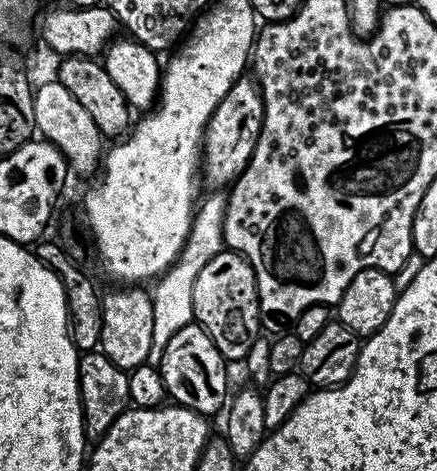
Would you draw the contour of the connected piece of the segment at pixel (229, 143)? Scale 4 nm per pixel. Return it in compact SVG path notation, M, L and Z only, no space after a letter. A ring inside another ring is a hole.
M241 77L220 100L205 130L202 142L202 163L204 167L207 167L208 182L218 183L231 178L233 180L248 165L260 137L263 121L263 96L254 81L252 83L247 77Z

